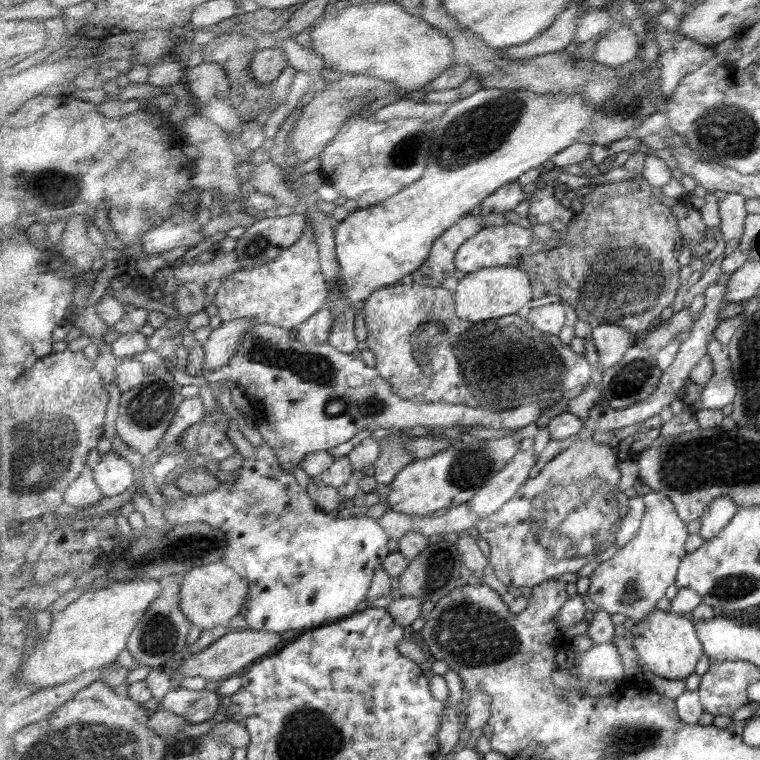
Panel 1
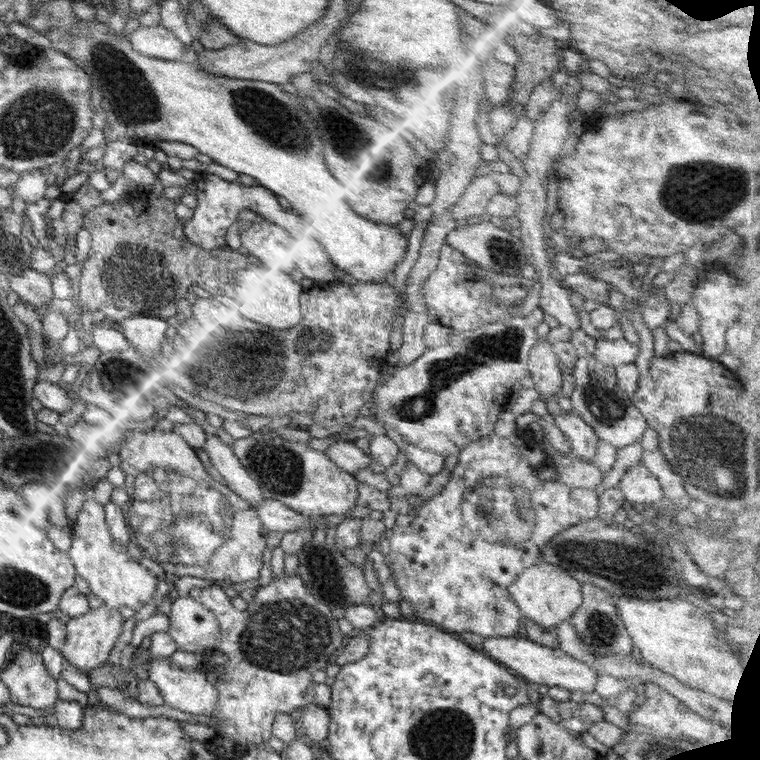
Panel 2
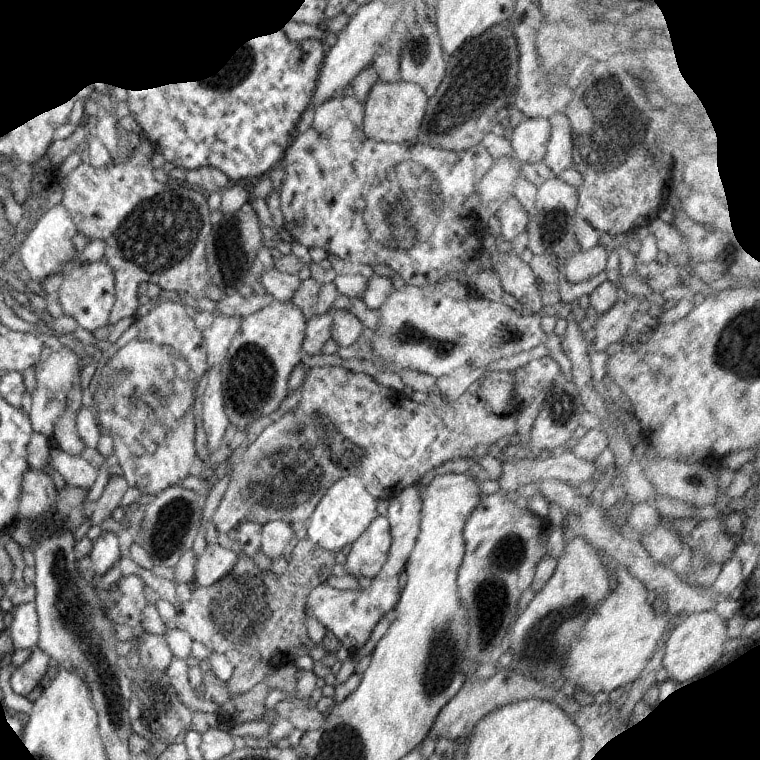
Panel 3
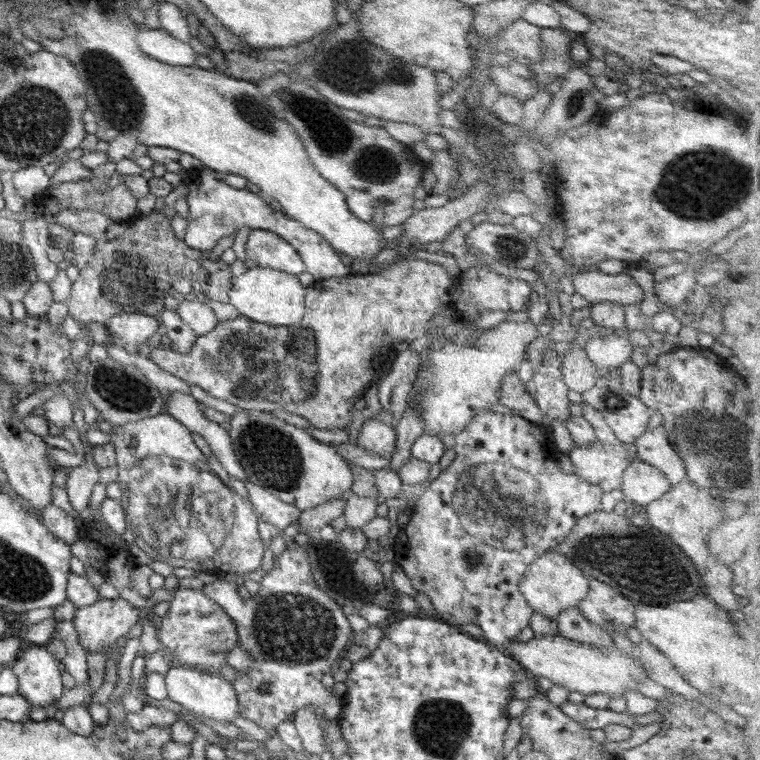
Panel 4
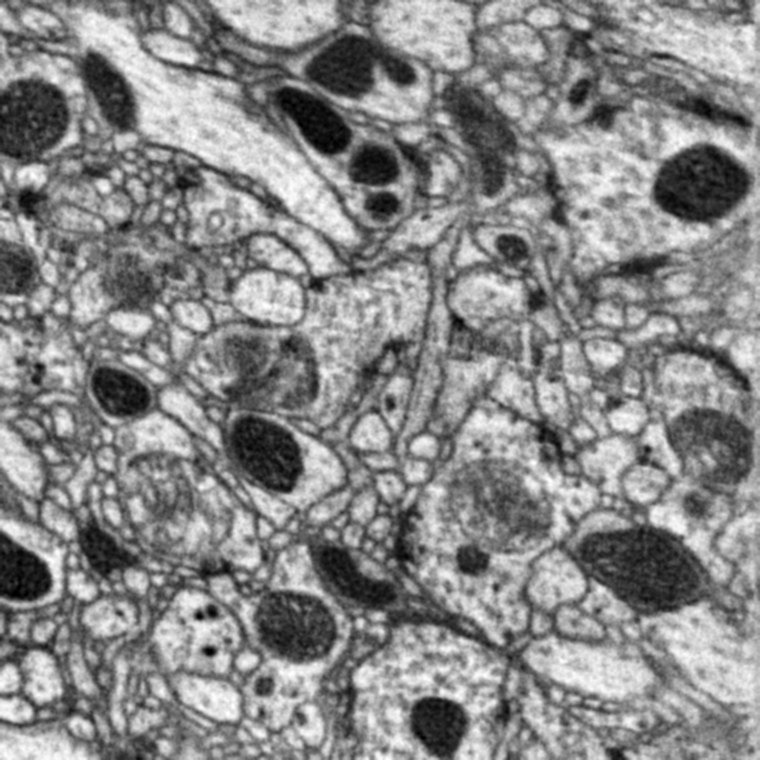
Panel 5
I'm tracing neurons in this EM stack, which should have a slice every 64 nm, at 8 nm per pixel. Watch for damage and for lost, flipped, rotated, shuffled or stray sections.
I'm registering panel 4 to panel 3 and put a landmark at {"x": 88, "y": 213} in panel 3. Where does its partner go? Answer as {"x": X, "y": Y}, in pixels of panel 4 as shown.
{"x": 245, "y": 688}

